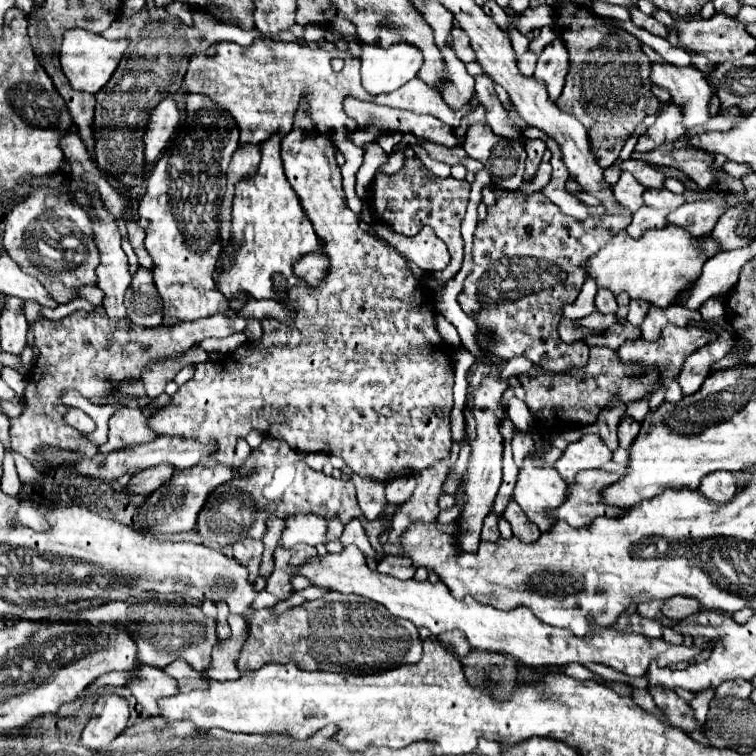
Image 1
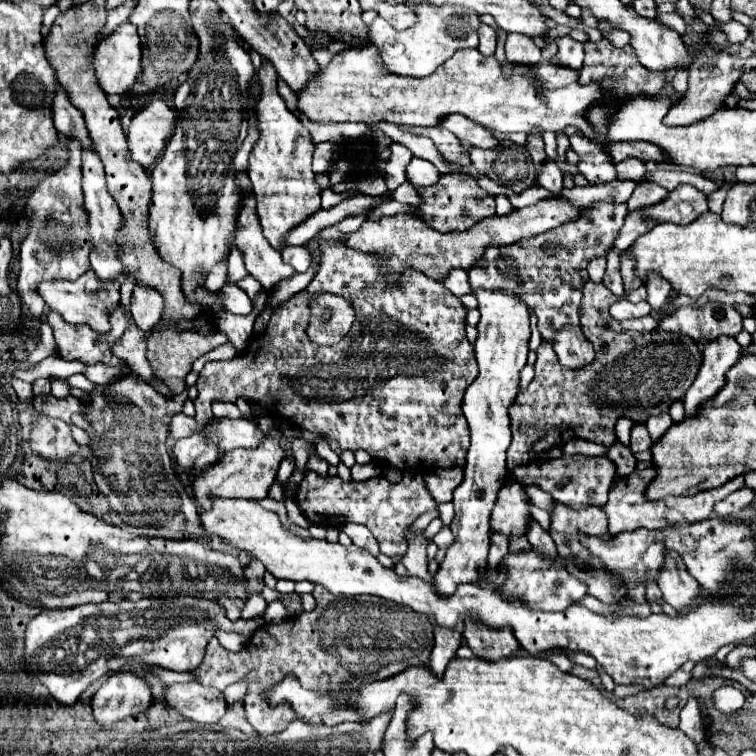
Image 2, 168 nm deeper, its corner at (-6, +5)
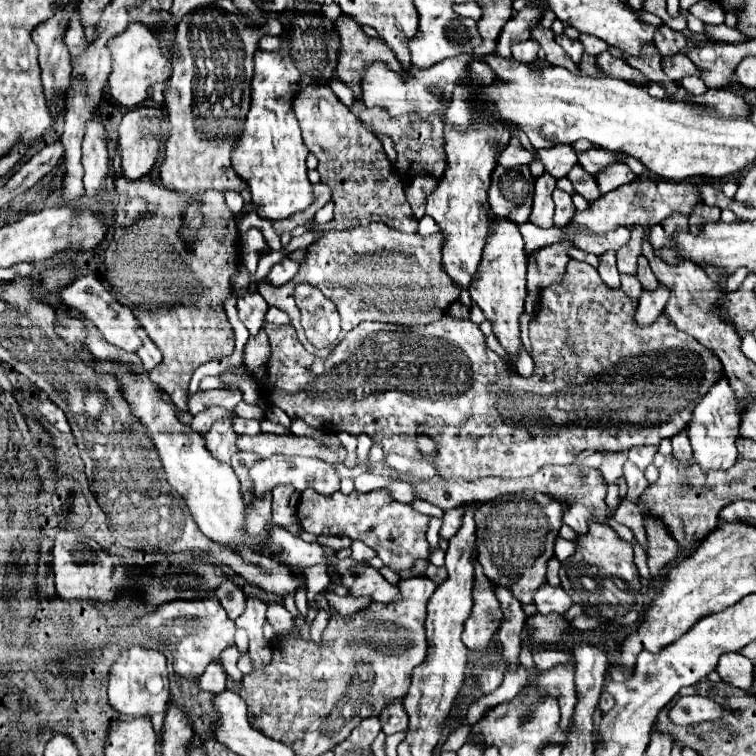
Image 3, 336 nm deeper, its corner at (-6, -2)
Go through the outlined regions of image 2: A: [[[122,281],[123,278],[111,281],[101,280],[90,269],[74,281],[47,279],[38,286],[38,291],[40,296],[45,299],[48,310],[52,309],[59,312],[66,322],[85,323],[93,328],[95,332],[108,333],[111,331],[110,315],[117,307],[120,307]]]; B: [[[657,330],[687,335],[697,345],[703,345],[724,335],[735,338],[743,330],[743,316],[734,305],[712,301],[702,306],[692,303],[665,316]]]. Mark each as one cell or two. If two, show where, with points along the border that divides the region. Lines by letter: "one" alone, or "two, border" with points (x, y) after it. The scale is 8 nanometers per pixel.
A: one
B: one

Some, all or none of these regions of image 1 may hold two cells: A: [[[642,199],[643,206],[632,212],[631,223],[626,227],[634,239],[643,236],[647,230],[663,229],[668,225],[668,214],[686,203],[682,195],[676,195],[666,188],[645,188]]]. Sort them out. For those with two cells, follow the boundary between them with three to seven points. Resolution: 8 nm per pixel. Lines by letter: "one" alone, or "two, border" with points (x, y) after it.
A: one

